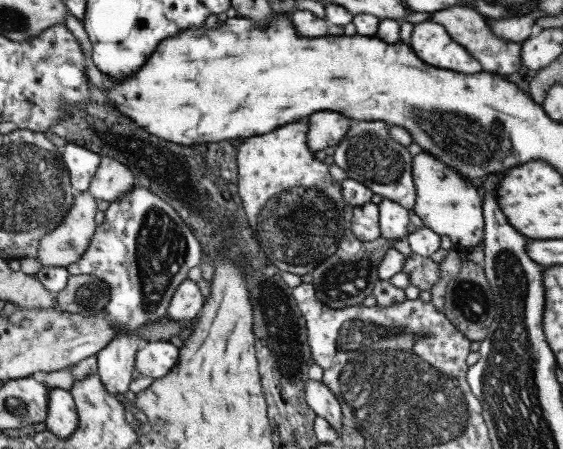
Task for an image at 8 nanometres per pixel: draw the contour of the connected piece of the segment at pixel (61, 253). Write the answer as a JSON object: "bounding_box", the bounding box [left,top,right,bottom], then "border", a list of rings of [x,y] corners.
{"bounding_box":[37,192,96,268],"border":[[[88,192],[75,193],[72,198],[72,206],[68,208],[63,222],[47,233],[38,243],[37,257],[43,266],[62,266],[66,268],[68,264],[74,265],[76,260],[84,254],[84,250],[94,235],[96,224],[94,214],[96,214],[95,198]]]}

